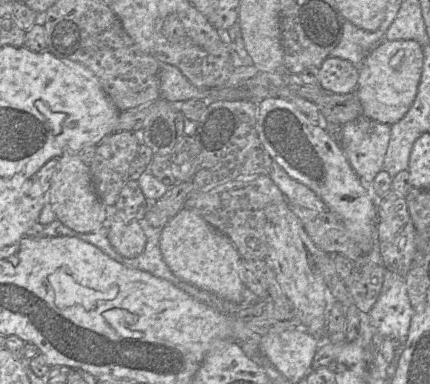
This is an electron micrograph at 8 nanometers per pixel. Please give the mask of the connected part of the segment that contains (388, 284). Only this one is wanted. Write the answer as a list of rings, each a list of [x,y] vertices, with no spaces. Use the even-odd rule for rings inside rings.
[[[386,270],[378,299],[369,312],[372,327],[383,338],[397,338],[405,344],[414,313],[404,277]]]

